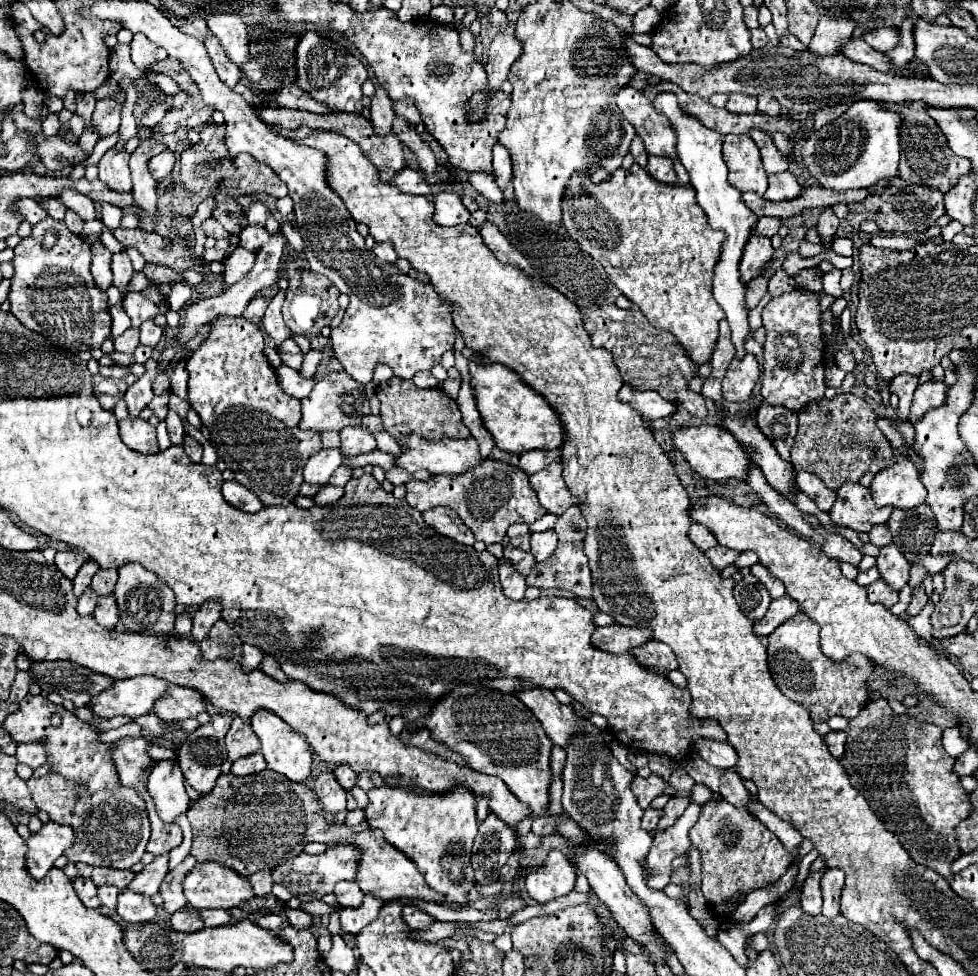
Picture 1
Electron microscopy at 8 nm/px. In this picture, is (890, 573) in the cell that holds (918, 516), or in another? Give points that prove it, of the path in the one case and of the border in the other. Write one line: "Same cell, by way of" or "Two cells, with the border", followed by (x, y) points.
Two cells, with the border (892, 542), (899, 548), (899, 551), (905, 556), (905, 559), (907, 559), (907, 561), (910, 561), (911, 563)

